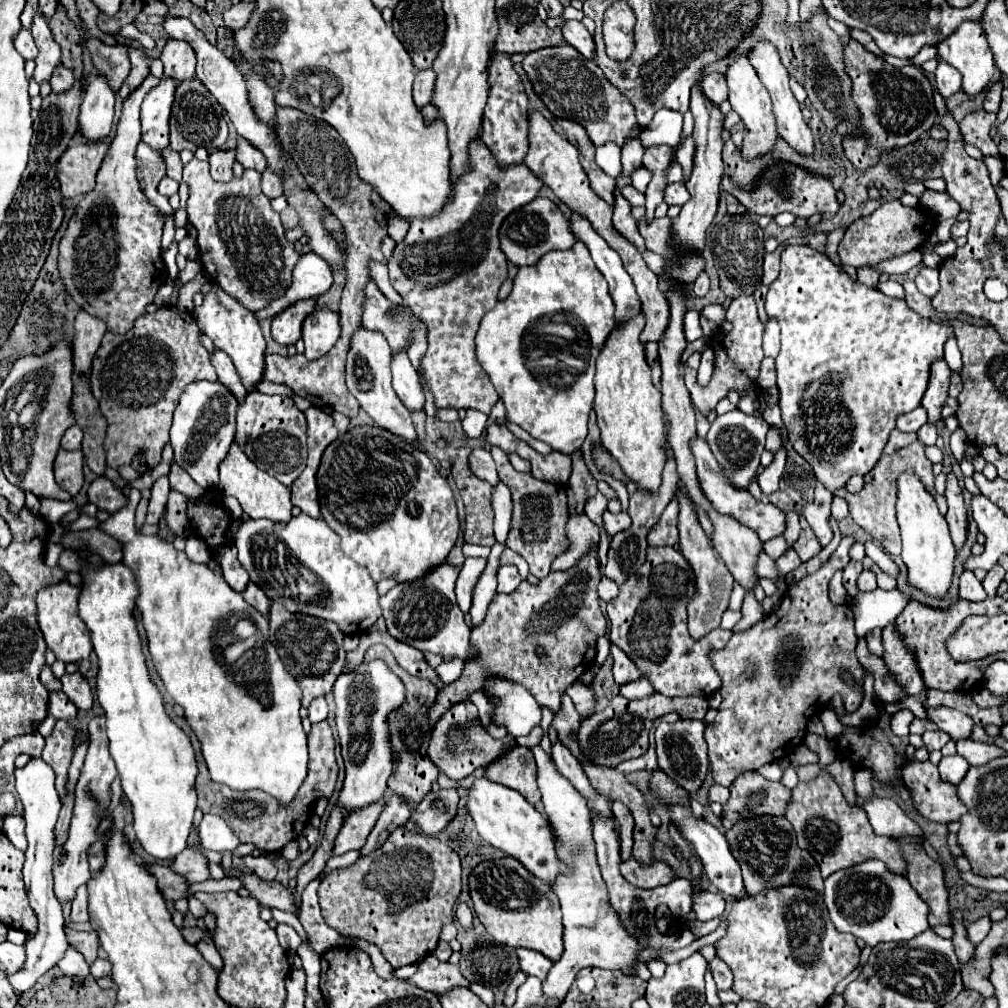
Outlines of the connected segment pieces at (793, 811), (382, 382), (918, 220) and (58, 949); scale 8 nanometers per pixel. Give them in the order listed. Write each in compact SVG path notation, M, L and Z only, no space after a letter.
M821 771L819 777L811 783L799 783L791 791L791 801L785 809L785 817L797 833L799 847L807 849L817 861L823 879L839 869L857 865L867 859L879 859L889 867L889 871L905 875L905 861L899 853L899 847L895 851L895 839L877 837L865 811L861 807L851 809L847 801L843 801L841 789L835 785L831 775L827 775L827 771Z
M359 329L351 339L351 349L347 353L347 389L359 401L361 409L373 419L375 425L387 429L389 433L403 437L405 441L415 441L417 433L407 409L391 387L391 349L381 333Z
M887 201L881 207L877 207L869 217L859 217L843 235L837 255L841 259L841 265L851 267L863 267L863 265L875 265L883 259L903 255L907 251L913 251L919 247L919 243L933 231L935 221L925 209L921 207L905 207L901 201Z
M31 759L23 769L15 769L15 787L19 793L19 799L25 807L25 835L29 841L29 847L25 851L25 865L23 865L23 877L25 887L29 895L29 903L39 919L39 931L35 937L25 945L27 947L27 965L23 967L23 973L15 973L9 977L11 985L17 993L23 993L35 985L35 981L47 973L51 967L57 965L57 961L63 957L67 949L67 935L63 931L63 911L61 905L55 901L53 893L53 881L51 881L51 865L53 865L53 829L57 823L57 815L61 809L61 799L55 789L55 773L43 759Z

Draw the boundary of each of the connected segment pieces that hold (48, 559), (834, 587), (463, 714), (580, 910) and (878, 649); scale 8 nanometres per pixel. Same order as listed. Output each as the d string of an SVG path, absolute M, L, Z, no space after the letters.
M49 543L45 553L45 563L49 567L56 566L62 551L62 546L60 544Z
M843 570L836 572L829 582L829 597L834 605L846 605L851 601L842 583Z
M465 699L465 701L459 701L455 705L451 705L443 713L443 717L435 723L435 727L431 731L431 745L427 749L427 755L437 765L439 771L449 775L449 779L461 781L467 775L471 775L475 769L485 767L491 761L495 761L499 757L499 753L503 753L505 745L511 739L513 739L513 735L507 735L503 739L493 739L487 733L487 729L483 727L483 723L479 721L477 707L469 699Z
M537 745L531 749L537 761L537 781L543 795L545 813L555 827L557 839L557 853L559 857L575 869L571 877L559 877L555 881L555 895L559 897L561 911L563 911L563 943L565 951L563 957L551 967L543 981L543 995L551 999L563 999L569 991L569 987L575 981L575 975L583 967L601 967L601 969L627 969L635 967L637 975L643 981L649 981L651 973L647 971L645 963L639 963L635 959L635 953L639 951L639 945L635 937L631 937L623 925L619 923L617 913L611 909L607 901L607 889L603 885L597 857L595 857L595 843L591 837L591 821L589 821L589 809L587 801L577 793L577 789L557 773L553 761L547 757L547 753Z
M873 629L873 631L869 631L869 633L867 633L867 637L865 637L865 641L867 641L867 645L869 645L869 651L871 651L873 655L877 655L877 657L883 657L885 649L883 649L881 629Z

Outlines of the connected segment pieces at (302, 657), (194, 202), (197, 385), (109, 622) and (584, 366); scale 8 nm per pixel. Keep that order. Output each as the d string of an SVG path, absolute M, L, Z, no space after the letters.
M273 603L269 613L271 625L271 641L283 659L289 673L293 673L295 681L303 691L301 705L309 707L313 699L325 697L331 693L331 687L337 675L345 665L345 649L343 649L343 633L331 621L319 621L317 617L309 617L303 613L289 613L283 605Z
M191 159L183 167L183 181L191 187L187 213L189 223L199 233L199 259L205 275L243 307L269 307L273 299L289 289L291 269L297 265L299 253L295 245L285 239L279 213L271 209L271 201L261 191L261 175L247 169L241 179L219 185L213 181L207 161Z
M195 381L189 383L175 409L171 425L171 445L175 451L175 463L181 465L191 479L203 489L217 487L219 463L227 455L235 437L235 411L237 399L223 383Z
M115 563L115 565L103 565L97 571L85 569L83 577L85 577L85 587L81 589L81 597L79 597L79 615L91 631L93 649L99 657L97 697L107 715L105 729L109 735L109 751L117 765L123 793L133 805L133 819L135 819L133 829L137 833L141 847L149 855L153 855L155 859L171 861L187 847L187 839L193 825L193 813L197 803L195 753L193 753L189 737L165 713L161 693L151 683L149 669L141 653L141 641L137 635L135 619L133 619L137 585L135 585L135 577L131 569L127 569L123 563Z
M577 241L571 249L567 251L551 251L547 255L541 257L539 263L531 265L531 267L519 267L519 273L517 277L513 279L513 291L509 293L507 299L499 301L495 305L495 309L491 309L483 319L481 319L481 325L479 325L479 331L477 331L477 337L475 337L475 343L477 343L477 361L481 363L483 371L489 375L495 391L499 393L499 397L503 399L505 403L505 409L507 409L507 419L521 425L531 437L551 445L555 451L563 451L563 453L573 453L575 449L579 449L587 437L587 421L589 421L589 413L593 409L593 399L595 399L595 387L593 387L593 377L595 377L595 361L607 341L607 337L611 335L613 327L615 327L615 319L613 319L613 301L611 301L611 295L607 291L607 281L605 277L599 273L599 269L595 267L595 263L591 261L591 255L589 255L589 249L587 245L583 245L583 241Z

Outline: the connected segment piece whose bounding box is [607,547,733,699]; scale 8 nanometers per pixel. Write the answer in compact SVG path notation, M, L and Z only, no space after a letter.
M673 547L647 549L647 561L629 577L619 595L607 603L611 621L611 643L623 649L647 679L653 689L667 697L679 695L707 695L705 691L719 691L721 679L707 659L711 643L727 643L733 631L713 629L701 639L693 639L687 631L687 601L695 595L695 573L689 561Z

